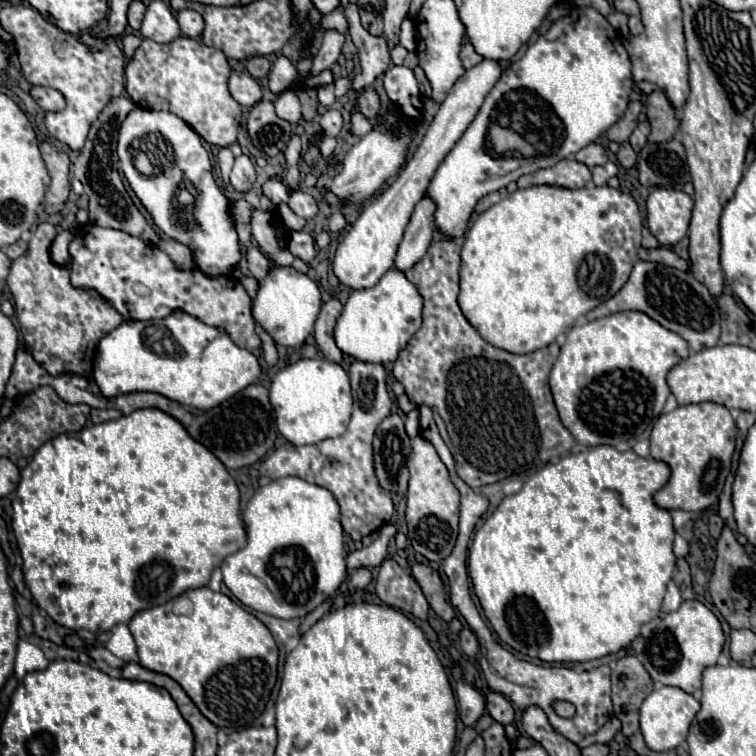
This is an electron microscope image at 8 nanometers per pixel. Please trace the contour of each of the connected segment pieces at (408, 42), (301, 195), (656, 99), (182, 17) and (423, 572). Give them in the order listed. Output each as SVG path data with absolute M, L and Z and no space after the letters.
M405 20L401 24L401 46L405 46L407 50L415 50L417 42L415 42L415 26L411 20Z
M293 190L289 196L289 208L301 218L313 218L317 214L317 202L311 194L303 190Z
M653 90L647 100L645 100L645 112L651 124L651 134L649 142L667 142L673 138L675 128L677 128L677 118L675 110L671 108L667 96L661 90Z
M179 10L177 12L177 22L181 26L181 32L189 38L199 38L203 34L205 22L203 22L203 16L195 10Z
M413 564L413 566L409 566L409 574L421 586L421 590L423 590L427 602L431 604L431 608L435 610L435 614L441 620L451 622L455 612L453 612L451 604L447 604L447 594L445 594L443 580L441 580L439 572L435 568L431 568L431 566L425 566L425 564Z

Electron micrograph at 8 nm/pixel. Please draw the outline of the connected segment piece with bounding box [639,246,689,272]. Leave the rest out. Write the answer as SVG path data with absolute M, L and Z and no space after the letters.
M659 246L655 250L641 248L639 258L649 260L649 262L657 262L657 264L665 264L665 266L671 266L671 268L677 268L677 270L683 270L683 272L689 268L689 264L685 260L681 260L671 248L665 248L665 246Z

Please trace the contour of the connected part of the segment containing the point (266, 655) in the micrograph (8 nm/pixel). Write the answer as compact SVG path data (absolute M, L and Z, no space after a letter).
M195 588L183 594L191 600L193 612L177 616L171 612L173 602L137 612L129 622L129 630L137 644L139 664L147 670L167 674L195 702L201 714L219 728L247 728L263 712L277 680L277 644L267 626L253 614L245 612L237 602L209 588Z

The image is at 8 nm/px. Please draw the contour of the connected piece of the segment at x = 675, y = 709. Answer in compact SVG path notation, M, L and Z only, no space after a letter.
M661 686L653 690L641 704L641 720L639 720L647 748L651 748L653 752L667 752L677 748L687 738L689 724L697 712L699 712L699 702L681 688Z

